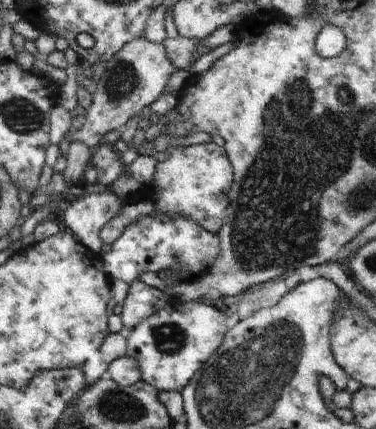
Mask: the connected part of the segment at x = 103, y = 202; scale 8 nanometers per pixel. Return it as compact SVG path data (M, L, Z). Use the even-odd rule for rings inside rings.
M98 190L80 199L69 201L62 219L76 239L94 253L100 254L103 245L100 241L100 229L114 219L122 206L129 201L116 194Z

